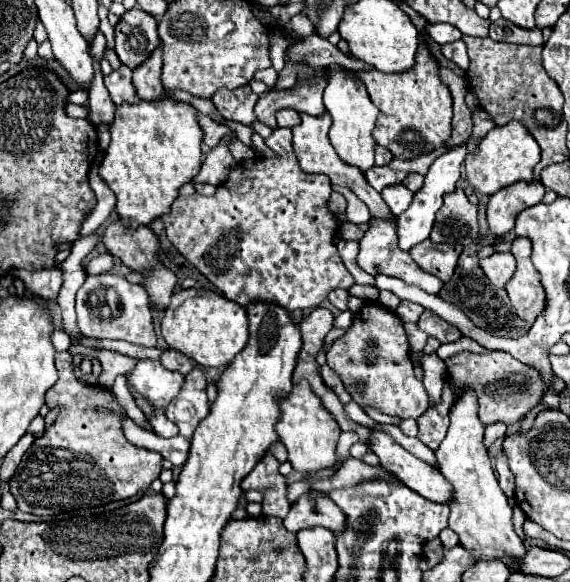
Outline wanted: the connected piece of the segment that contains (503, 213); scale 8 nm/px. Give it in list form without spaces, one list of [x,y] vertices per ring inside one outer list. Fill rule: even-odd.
[[[532,179],[530,183],[514,183],[496,191],[488,201],[488,225],[494,235],[504,235],[514,229],[516,215],[526,207],[538,205],[546,189],[540,181]]]

